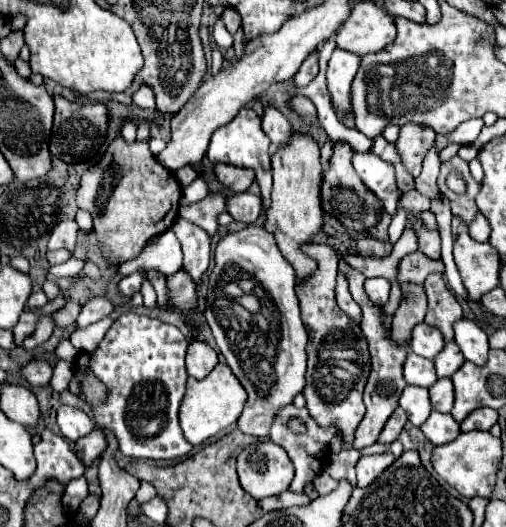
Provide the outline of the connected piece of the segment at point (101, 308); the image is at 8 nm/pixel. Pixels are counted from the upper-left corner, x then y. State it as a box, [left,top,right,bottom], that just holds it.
[77,295,113,327]

